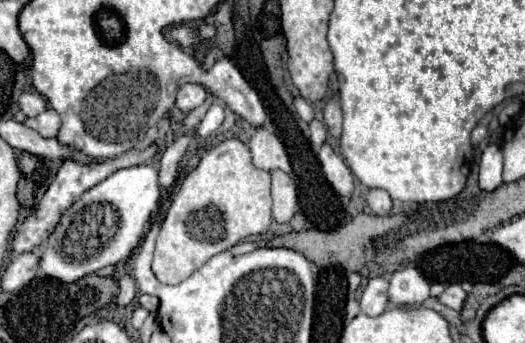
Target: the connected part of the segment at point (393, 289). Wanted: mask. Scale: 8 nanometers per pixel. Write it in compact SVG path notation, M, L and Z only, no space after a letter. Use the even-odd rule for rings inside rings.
M405 266L389 276L387 298L395 306L419 306L429 298L429 282L417 268Z

